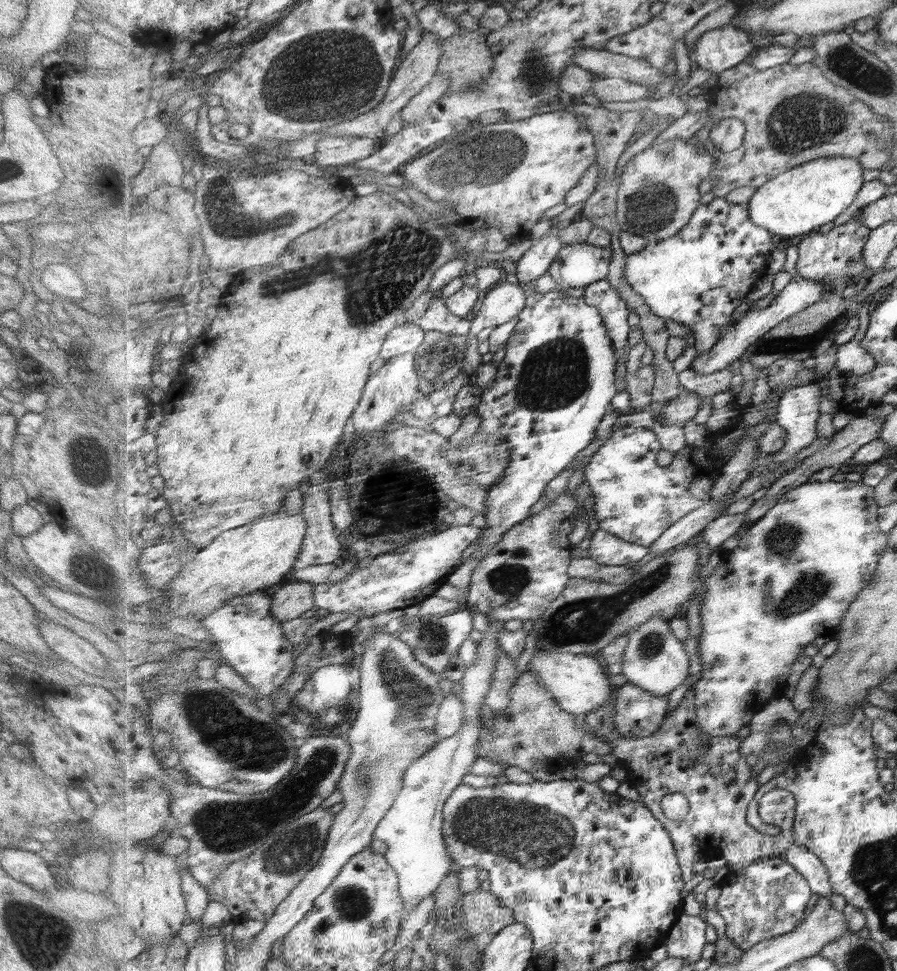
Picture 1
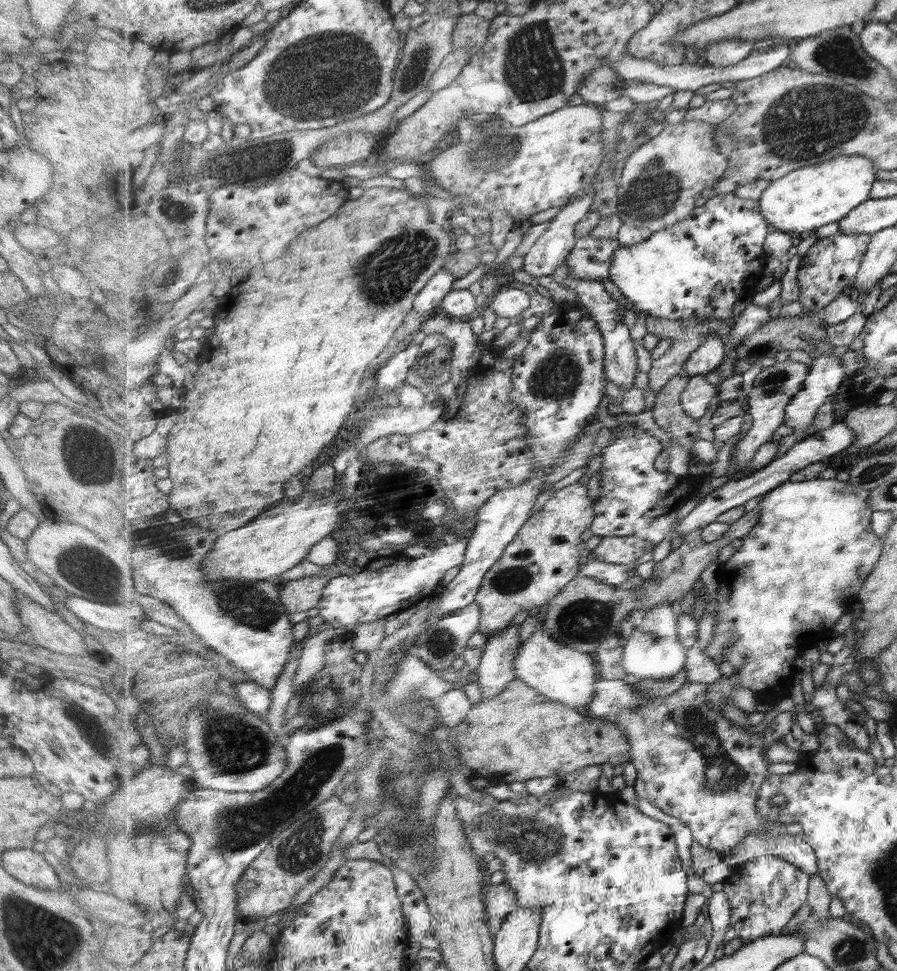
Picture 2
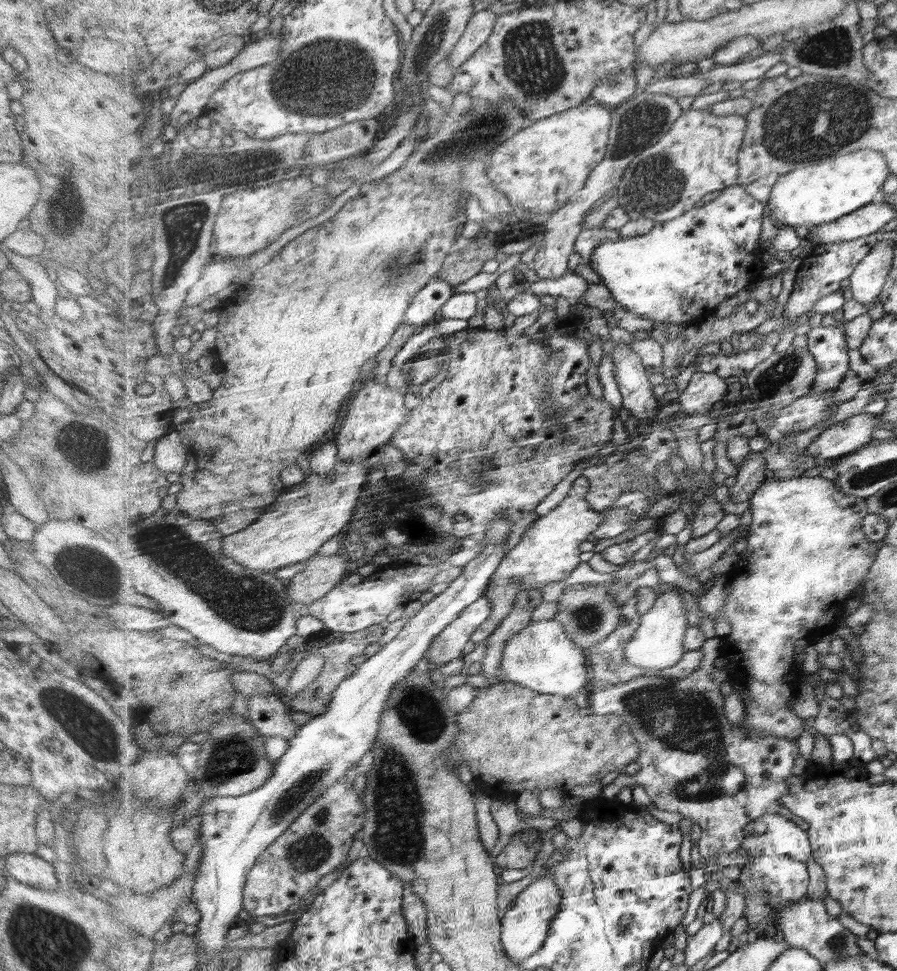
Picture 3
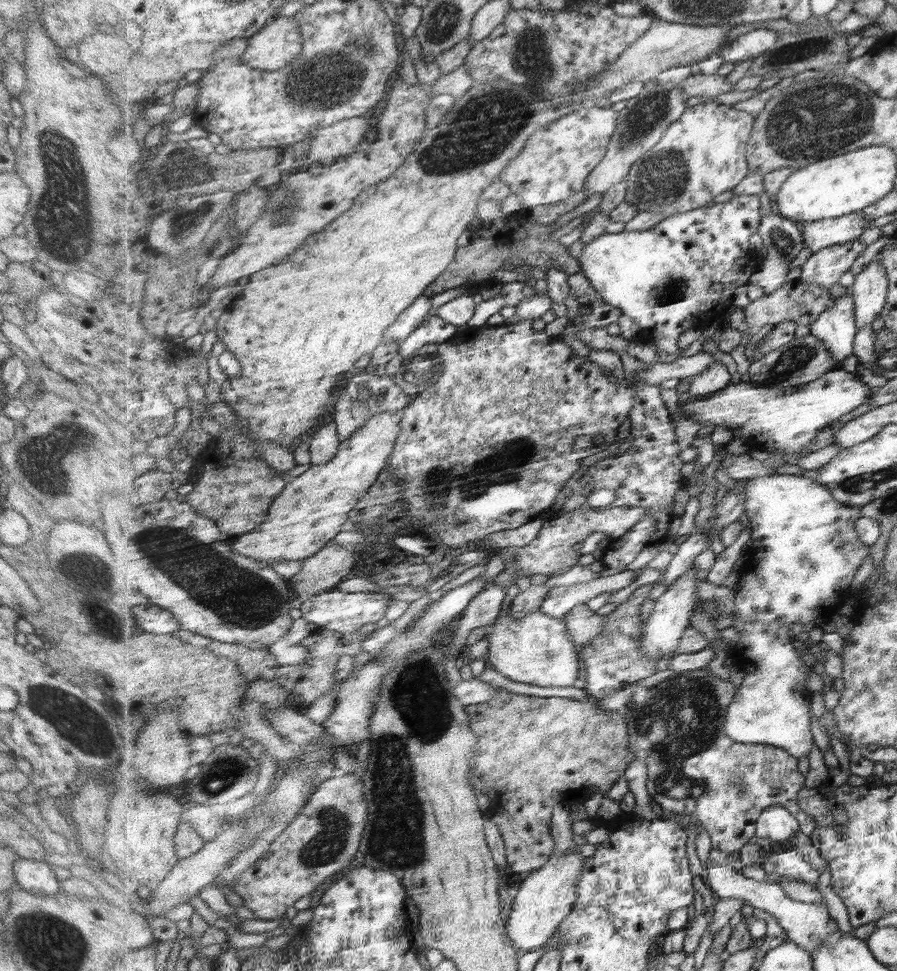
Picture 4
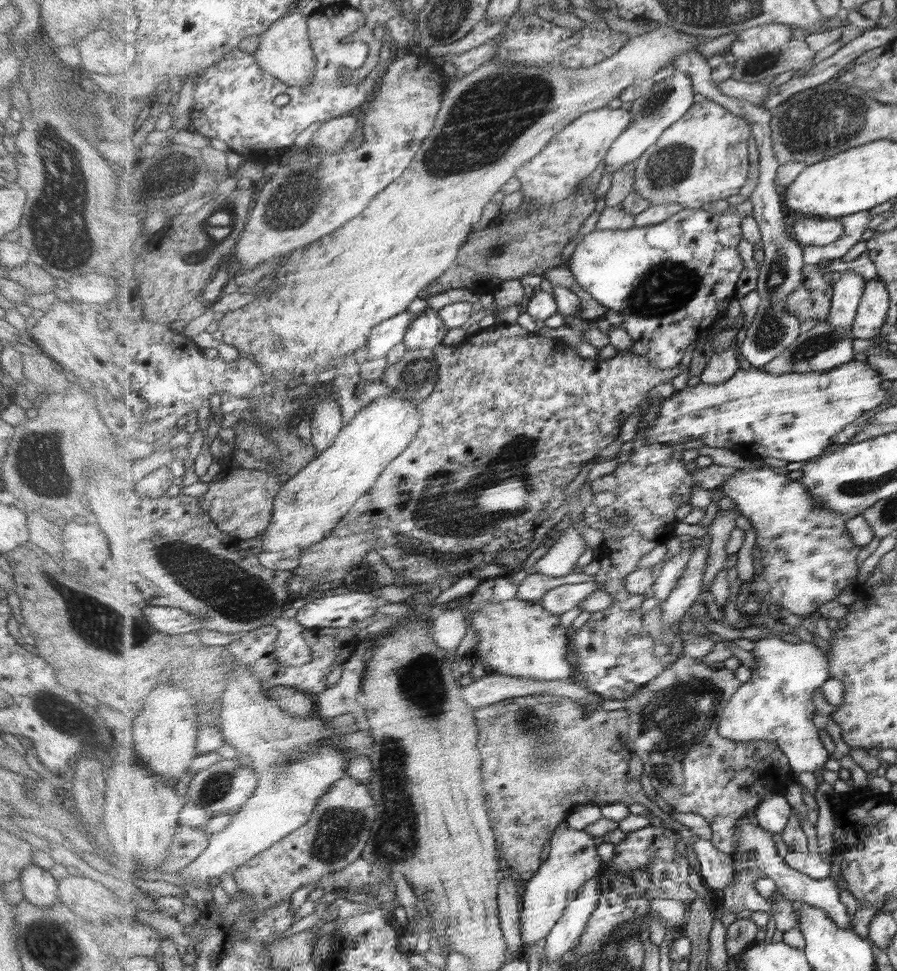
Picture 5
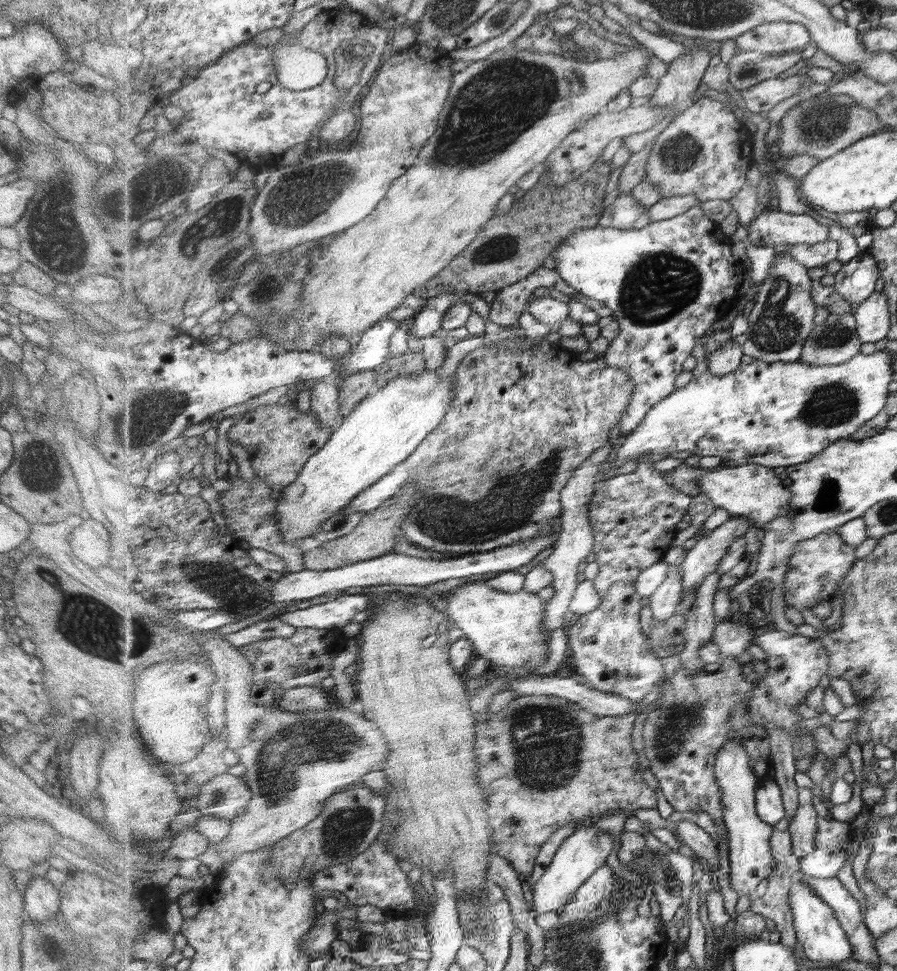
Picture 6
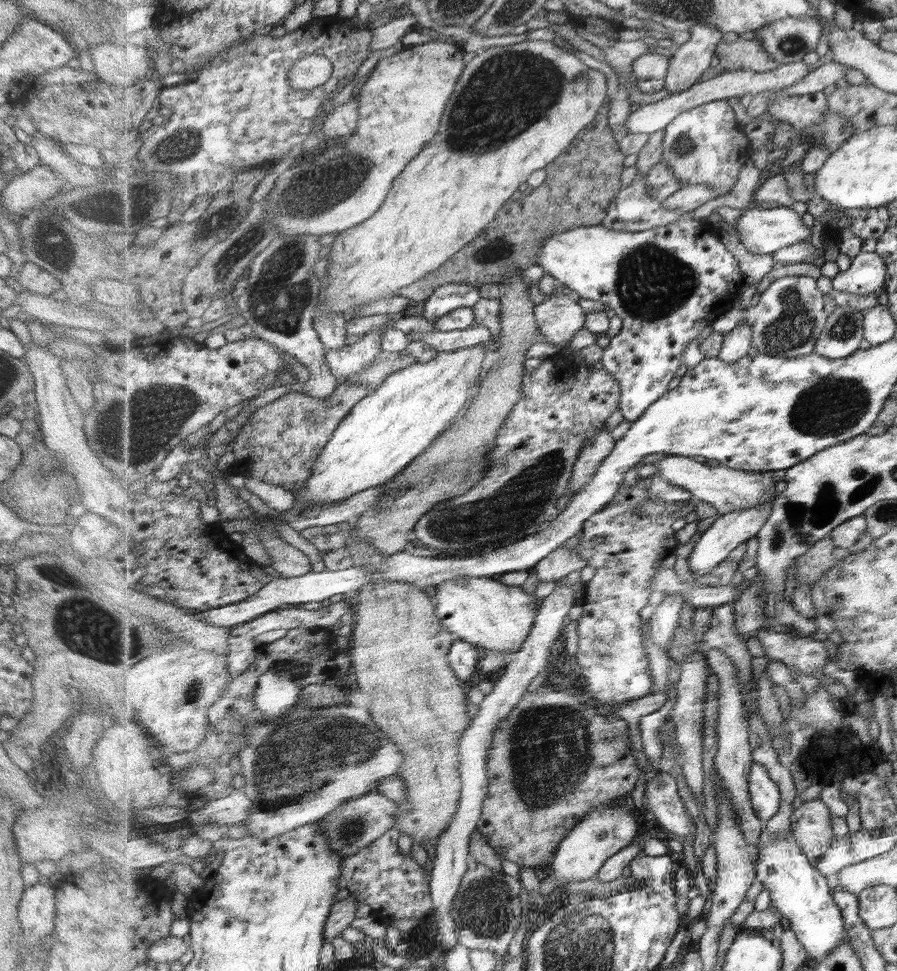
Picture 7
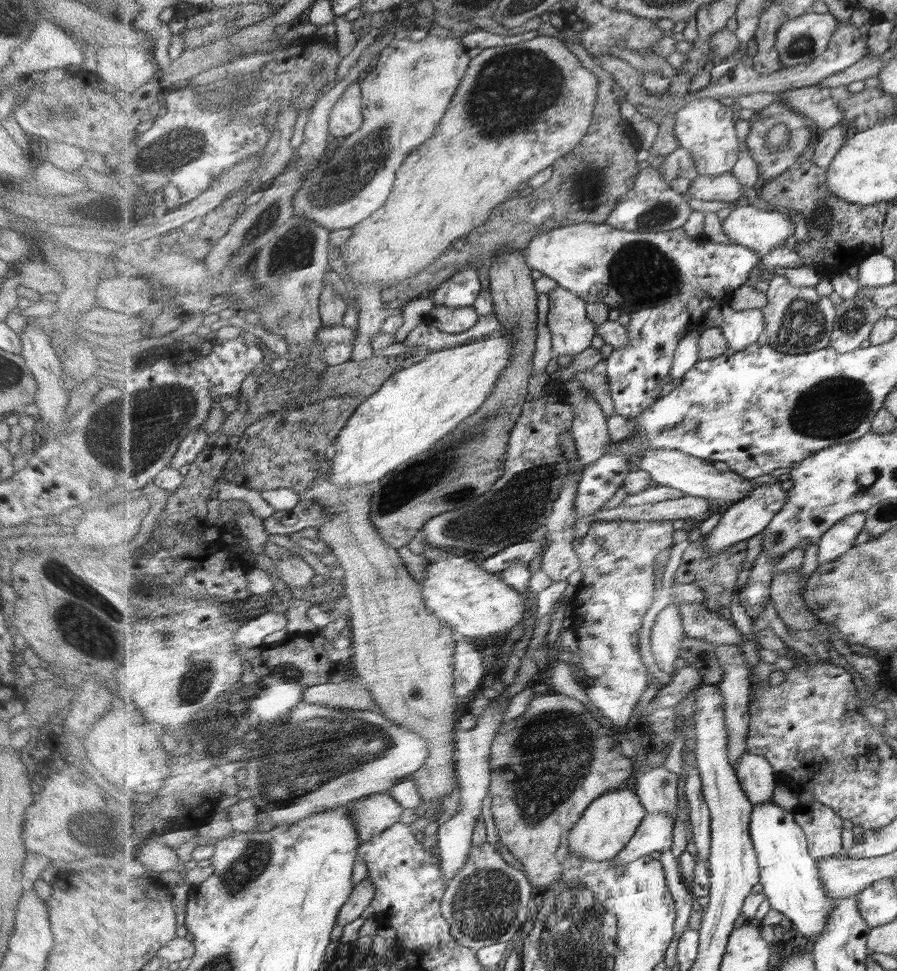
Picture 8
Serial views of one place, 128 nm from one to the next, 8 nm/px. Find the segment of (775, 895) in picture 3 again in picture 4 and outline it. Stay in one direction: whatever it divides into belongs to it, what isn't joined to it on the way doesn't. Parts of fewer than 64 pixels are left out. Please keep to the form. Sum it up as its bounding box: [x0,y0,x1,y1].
[761,852,821,885]

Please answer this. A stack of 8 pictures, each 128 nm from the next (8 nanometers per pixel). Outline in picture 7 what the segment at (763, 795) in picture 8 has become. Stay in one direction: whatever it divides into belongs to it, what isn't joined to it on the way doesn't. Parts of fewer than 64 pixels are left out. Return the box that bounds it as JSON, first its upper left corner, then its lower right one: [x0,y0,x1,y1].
[749,762,781,822]

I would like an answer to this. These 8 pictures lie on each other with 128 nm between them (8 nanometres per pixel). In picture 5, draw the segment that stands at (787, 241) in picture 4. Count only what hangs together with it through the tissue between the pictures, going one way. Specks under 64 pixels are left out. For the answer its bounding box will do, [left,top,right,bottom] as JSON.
[673,50,805,367]

